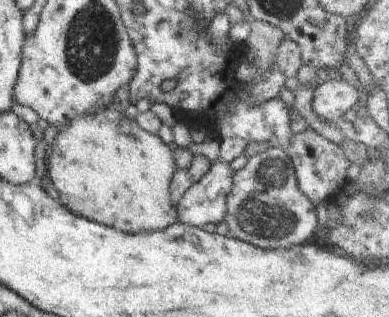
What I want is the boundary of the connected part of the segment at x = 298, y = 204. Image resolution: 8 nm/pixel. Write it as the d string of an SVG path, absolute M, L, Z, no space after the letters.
M278 147L249 157L244 168L234 173L224 219L228 224L230 237L251 243L263 250L287 248L313 241L319 227L315 205L300 191L292 165L288 154L282 147Z

